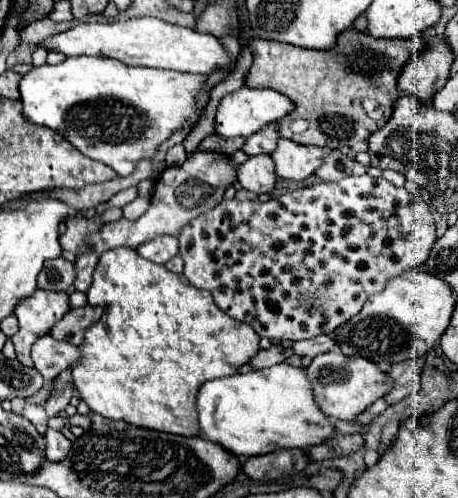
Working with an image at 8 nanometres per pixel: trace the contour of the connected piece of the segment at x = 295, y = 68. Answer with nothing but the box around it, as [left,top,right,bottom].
[246,28,424,150]

